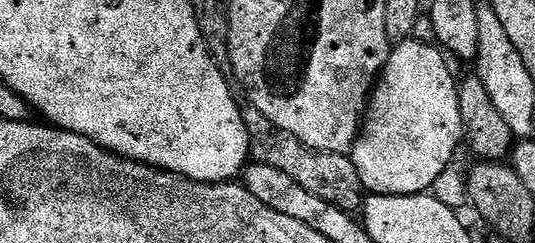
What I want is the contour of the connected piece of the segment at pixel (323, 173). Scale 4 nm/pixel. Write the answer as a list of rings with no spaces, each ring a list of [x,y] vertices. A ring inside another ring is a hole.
[[[248,110],[244,112],[244,121],[248,131],[248,150],[251,159],[257,164],[274,166],[274,170],[282,170],[302,186],[302,190],[310,190],[310,194],[318,194],[330,206],[338,206],[349,214],[355,213],[366,199],[366,189],[358,178],[358,170],[354,166],[351,155],[342,152],[316,152],[307,148],[298,138],[286,134],[270,118],[260,112]]]

